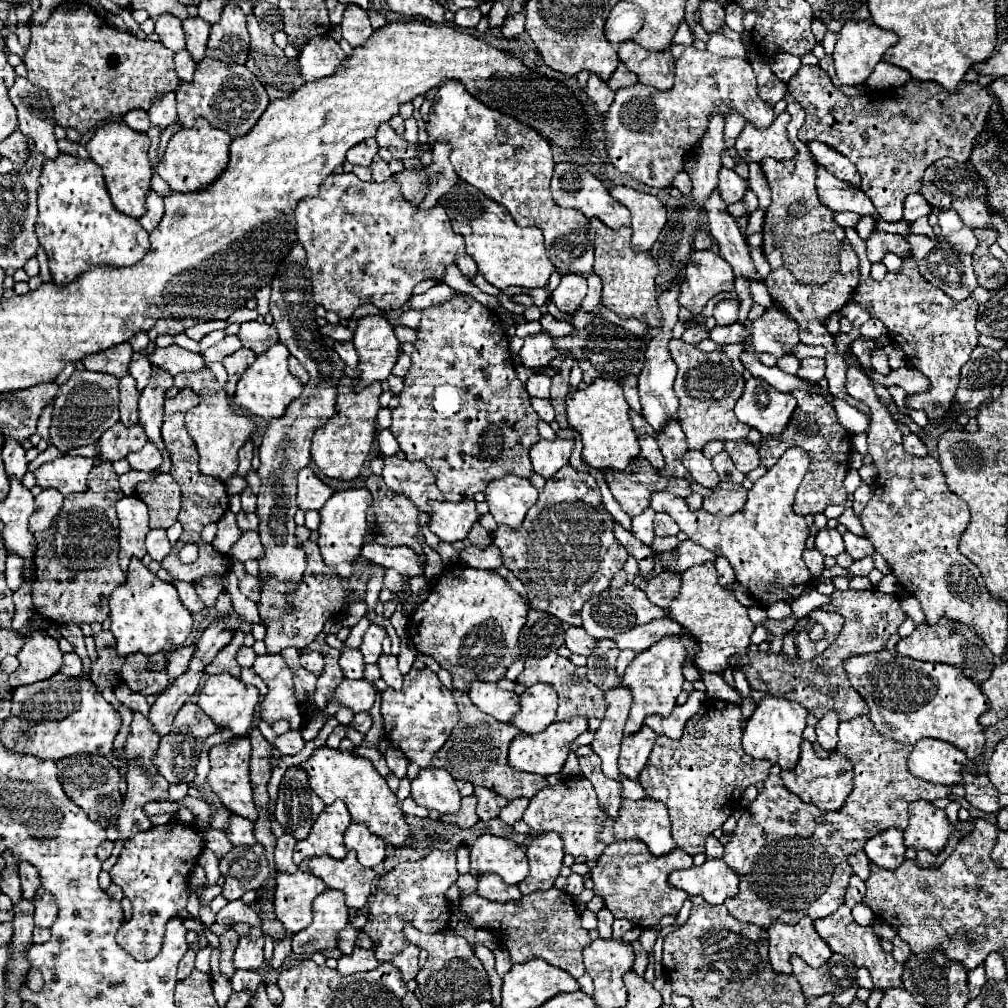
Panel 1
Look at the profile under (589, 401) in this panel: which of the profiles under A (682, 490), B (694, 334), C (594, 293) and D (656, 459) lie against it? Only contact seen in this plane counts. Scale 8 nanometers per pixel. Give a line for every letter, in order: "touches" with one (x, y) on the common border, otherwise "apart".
A: touches (616, 469)
B: apart
C: apart
D: touches (639, 446)

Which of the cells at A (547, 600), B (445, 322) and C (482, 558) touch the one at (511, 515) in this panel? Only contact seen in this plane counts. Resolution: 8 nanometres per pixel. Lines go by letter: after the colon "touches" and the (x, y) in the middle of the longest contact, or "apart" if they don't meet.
A: touches (525, 515)
B: touches (506, 476)
C: apart

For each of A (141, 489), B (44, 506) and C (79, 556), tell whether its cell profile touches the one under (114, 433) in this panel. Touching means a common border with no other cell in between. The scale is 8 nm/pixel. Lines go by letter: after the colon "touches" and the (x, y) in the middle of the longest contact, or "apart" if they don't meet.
A: apart
B: apart
C: touches (105, 461)

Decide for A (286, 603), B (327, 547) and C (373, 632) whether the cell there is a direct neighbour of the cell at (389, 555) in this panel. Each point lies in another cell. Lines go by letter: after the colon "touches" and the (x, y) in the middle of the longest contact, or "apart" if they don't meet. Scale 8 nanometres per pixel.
A: touches (372, 562)
B: touches (362, 546)
C: apart

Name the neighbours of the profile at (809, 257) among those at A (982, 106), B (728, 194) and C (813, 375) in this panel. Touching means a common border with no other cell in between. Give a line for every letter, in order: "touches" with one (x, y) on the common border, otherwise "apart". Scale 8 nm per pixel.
A: touches (804, 118)
B: apart
C: touches (825, 367)

